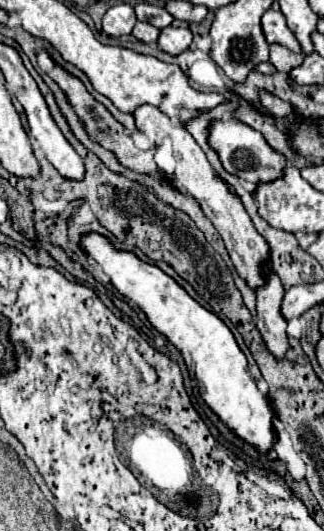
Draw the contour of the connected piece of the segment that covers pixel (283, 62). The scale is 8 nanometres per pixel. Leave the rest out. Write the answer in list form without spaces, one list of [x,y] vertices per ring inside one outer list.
[[[273,43],[273,45],[271,45],[269,61],[275,65],[277,71],[289,73],[293,67],[297,67],[297,65],[303,63],[303,53],[293,53],[293,51],[289,51],[287,47],[281,47],[281,45]]]

